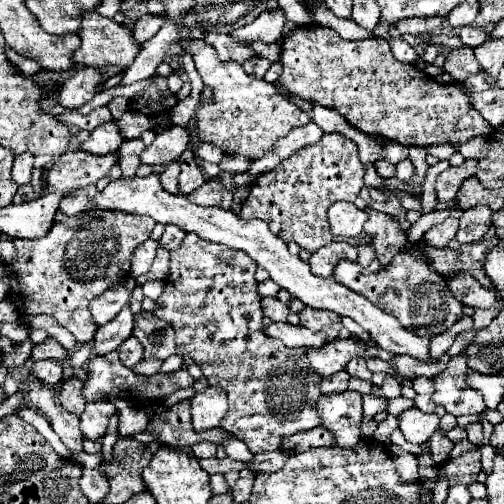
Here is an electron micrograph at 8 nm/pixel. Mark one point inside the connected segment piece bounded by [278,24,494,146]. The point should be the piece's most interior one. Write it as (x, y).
(381, 96)

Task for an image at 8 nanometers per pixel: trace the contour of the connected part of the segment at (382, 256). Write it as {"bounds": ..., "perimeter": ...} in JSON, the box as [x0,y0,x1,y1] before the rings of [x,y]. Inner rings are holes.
{"bounds":[364,206,408,268],"perimeter":[[[370,206],[366,208],[366,212],[368,212],[368,220],[364,224],[364,232],[374,234],[372,246],[376,248],[380,264],[386,268],[390,264],[390,260],[404,250],[404,246],[408,244],[408,238],[400,230],[400,224],[394,216],[376,212]]]}

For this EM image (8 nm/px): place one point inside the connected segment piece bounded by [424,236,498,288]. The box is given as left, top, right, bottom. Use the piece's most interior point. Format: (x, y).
(448, 262)

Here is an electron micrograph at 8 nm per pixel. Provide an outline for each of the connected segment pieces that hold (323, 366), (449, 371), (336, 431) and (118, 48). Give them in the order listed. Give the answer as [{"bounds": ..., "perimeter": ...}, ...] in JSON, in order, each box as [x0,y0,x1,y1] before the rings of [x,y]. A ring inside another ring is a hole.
[{"bounds":[306,340,378,376],"perimeter":[[[332,340],[322,348],[308,348],[306,358],[310,360],[310,366],[320,376],[332,376],[340,370],[344,370],[344,364],[352,358],[376,358],[378,350],[372,344],[366,344],[362,340]]]},{"bounds":[432,356,486,416],"perimeter":[[[454,356],[446,370],[434,378],[436,392],[432,396],[434,404],[446,408],[448,414],[464,416],[464,414],[482,414],[486,410],[480,392],[468,388],[466,384],[466,356]]]},{"bounds":[316,390,364,448],"perimeter":[[[346,390],[340,394],[320,396],[316,408],[322,418],[322,426],[336,436],[340,448],[352,448],[362,440],[360,424],[364,412],[360,394]]]},{"bounds":[72,12,140,68],"perimeter":[[[84,12],[78,36],[80,36],[82,44],[74,52],[72,60],[76,64],[82,64],[82,66],[92,66],[92,68],[122,66],[122,68],[126,68],[126,66],[132,64],[132,60],[140,52],[140,46],[134,42],[134,36],[132,36],[130,28],[126,28],[122,24],[116,24],[112,18],[104,18],[98,12]]]}]

